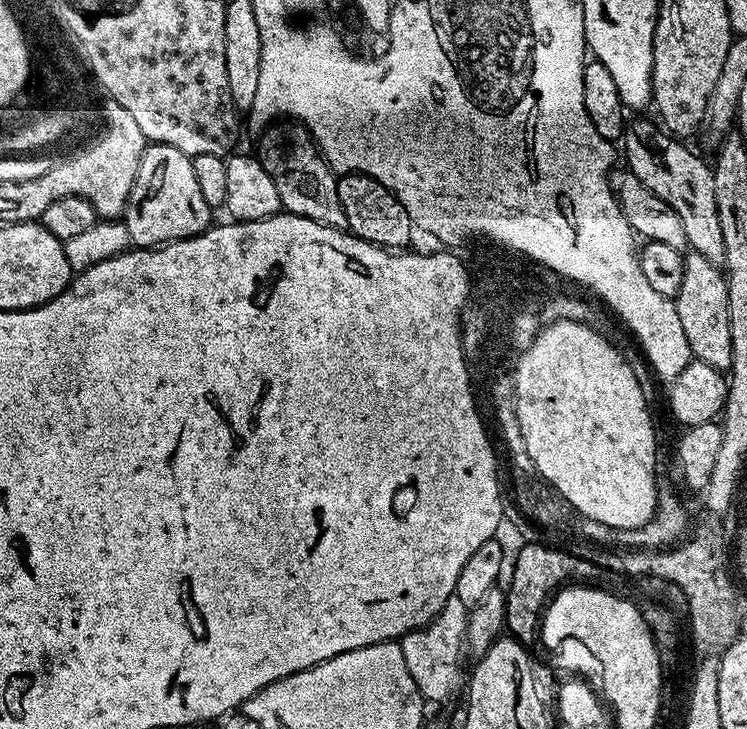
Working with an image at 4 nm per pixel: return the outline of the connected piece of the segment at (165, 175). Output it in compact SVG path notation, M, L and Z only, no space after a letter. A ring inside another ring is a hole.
M149 143L138 164L134 186L124 207L122 222L130 230L133 245L159 248L175 240L189 240L213 227L214 209L206 206L206 198L198 187L192 157L169 144Z

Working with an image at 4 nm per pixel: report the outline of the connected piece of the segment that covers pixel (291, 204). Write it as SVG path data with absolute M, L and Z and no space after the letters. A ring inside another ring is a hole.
M276 122L263 129L260 136L258 158L266 166L266 174L278 190L280 207L285 213L310 218L322 226L347 229L342 202L338 202L337 173L328 167L308 129L300 122Z

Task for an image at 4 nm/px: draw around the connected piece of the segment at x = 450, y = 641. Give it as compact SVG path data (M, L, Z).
M453 594L423 628L408 632L399 641L406 668L425 701L442 700L456 691L459 685L463 685L464 673L462 674L458 664L461 654L464 654L463 636L468 614L469 609Z

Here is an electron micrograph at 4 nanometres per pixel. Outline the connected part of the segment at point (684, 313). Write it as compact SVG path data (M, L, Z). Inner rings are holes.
M689 251L684 258L682 286L674 299L678 322L682 326L682 334L686 334L693 357L721 370L731 369L728 282L723 271L702 254Z

